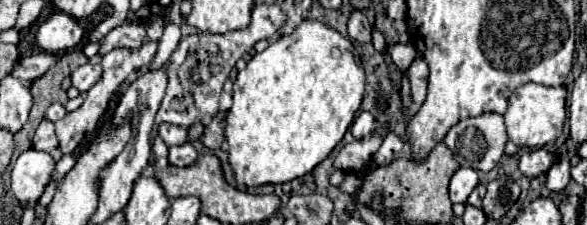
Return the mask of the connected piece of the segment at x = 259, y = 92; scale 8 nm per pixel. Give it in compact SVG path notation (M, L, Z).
M303 20L293 34L269 44L239 70L233 88L233 106L227 114L225 140L229 144L229 164L239 184L257 188L265 184L285 184L309 174L343 140L365 92L365 72L353 58L353 46L333 28L317 20Z

